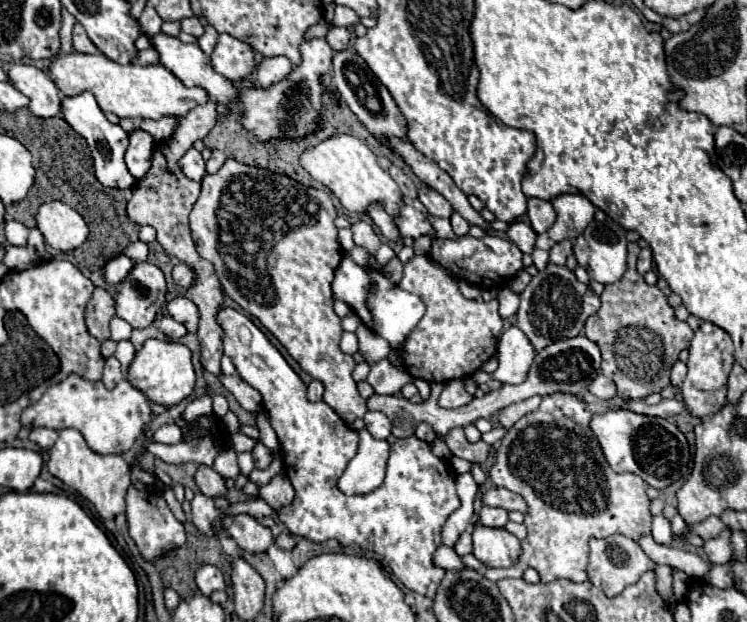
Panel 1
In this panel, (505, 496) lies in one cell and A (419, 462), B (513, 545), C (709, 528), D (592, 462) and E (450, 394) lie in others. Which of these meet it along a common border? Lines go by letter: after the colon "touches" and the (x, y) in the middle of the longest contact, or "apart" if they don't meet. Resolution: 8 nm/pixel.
A: apart
B: apart
C: apart
D: touches (516, 493)
E: apart

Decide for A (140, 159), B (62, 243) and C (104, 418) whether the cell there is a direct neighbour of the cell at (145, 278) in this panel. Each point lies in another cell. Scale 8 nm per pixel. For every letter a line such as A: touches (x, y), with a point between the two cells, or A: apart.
A: apart
B: apart
C: apart

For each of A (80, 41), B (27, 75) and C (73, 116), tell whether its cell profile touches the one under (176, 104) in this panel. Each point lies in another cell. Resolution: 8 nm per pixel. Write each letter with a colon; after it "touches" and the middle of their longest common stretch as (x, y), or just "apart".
A: touches (85, 53)
B: touches (55, 84)
C: touches (91, 94)

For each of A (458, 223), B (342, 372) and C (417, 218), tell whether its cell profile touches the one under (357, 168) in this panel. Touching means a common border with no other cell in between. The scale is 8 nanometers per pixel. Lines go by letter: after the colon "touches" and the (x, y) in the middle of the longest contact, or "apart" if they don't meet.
A: apart
B: touches (330, 192)
C: touches (399, 210)

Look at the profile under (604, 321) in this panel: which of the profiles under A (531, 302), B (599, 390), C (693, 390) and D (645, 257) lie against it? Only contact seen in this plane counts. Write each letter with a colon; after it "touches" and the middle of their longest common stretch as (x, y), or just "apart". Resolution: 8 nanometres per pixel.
A: touches (592, 314)
B: touches (611, 380)
C: touches (691, 340)
D: touches (636, 264)

